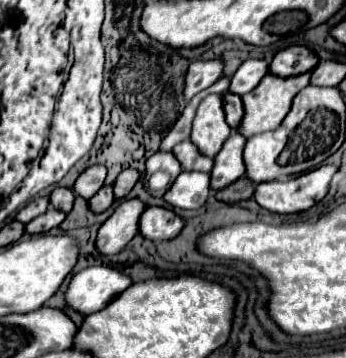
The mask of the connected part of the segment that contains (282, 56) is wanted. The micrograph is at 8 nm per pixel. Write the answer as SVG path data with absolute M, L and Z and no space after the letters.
M289 46L275 54L269 70L277 76L297 76L311 72L319 64L319 58L307 46Z

